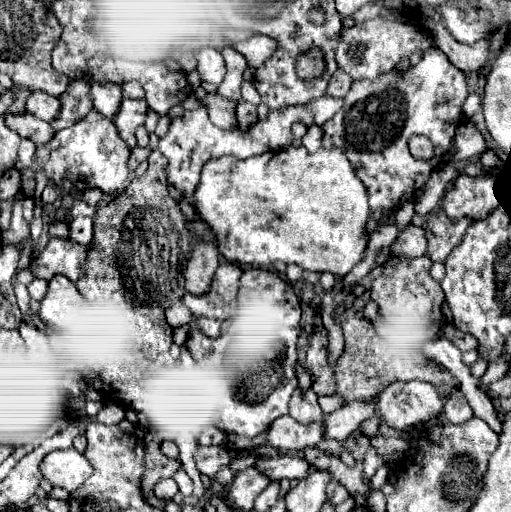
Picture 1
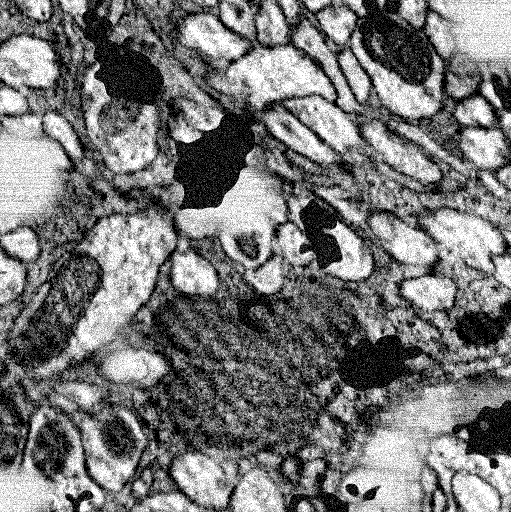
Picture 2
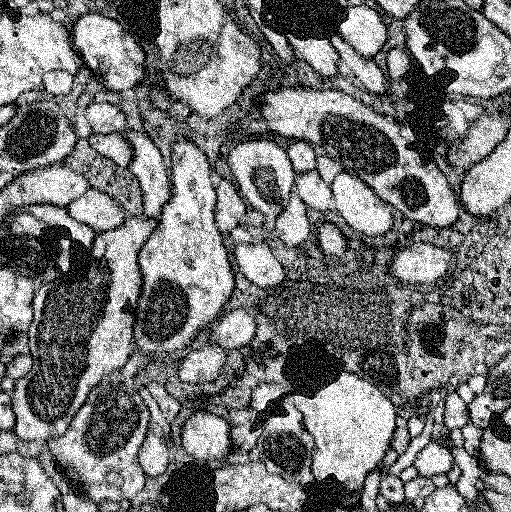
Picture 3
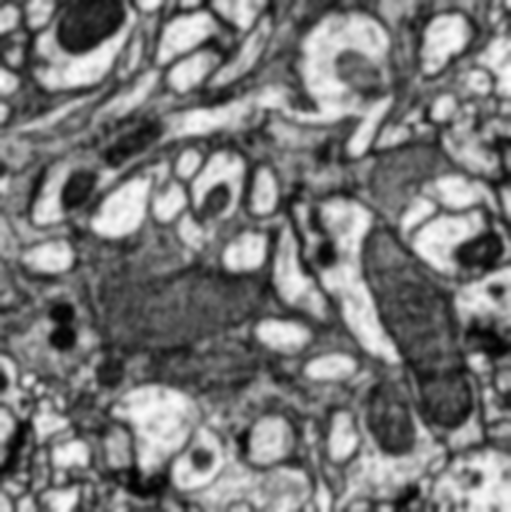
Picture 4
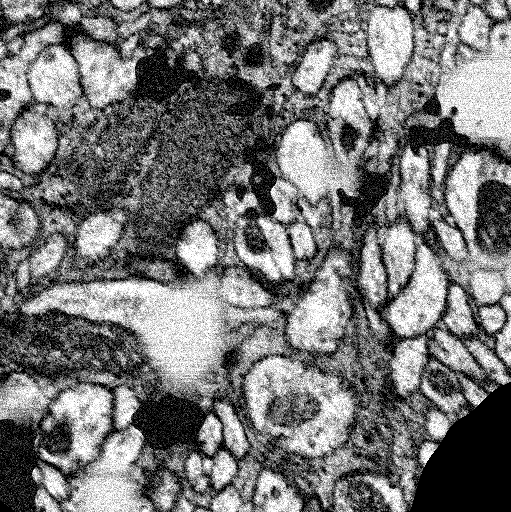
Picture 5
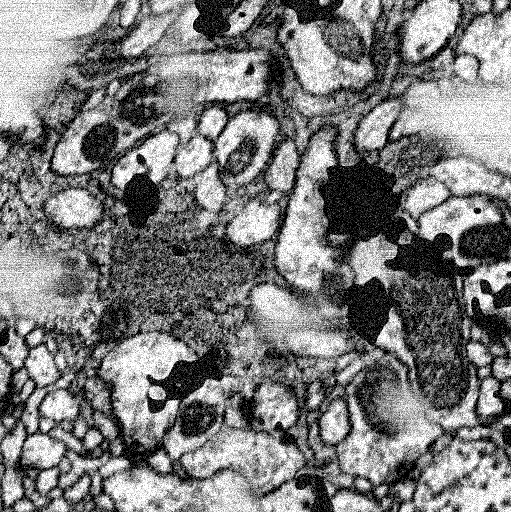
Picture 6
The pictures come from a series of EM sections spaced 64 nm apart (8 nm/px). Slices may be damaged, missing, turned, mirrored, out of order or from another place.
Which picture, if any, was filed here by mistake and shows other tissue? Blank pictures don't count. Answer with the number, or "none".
1

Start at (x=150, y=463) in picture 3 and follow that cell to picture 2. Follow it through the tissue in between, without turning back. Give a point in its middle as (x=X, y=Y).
(x=114, y=442)

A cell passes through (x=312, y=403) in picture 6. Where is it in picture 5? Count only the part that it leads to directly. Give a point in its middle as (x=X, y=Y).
(x=6, y=180)

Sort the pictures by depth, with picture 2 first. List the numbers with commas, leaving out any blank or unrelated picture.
2, 5, 4, 6, 3

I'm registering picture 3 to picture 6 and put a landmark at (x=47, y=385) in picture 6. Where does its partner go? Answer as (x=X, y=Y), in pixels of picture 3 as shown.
(x=442, y=438)

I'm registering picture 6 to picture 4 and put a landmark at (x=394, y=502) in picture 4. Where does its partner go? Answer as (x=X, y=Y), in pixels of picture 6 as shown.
(x=384, y=483)

